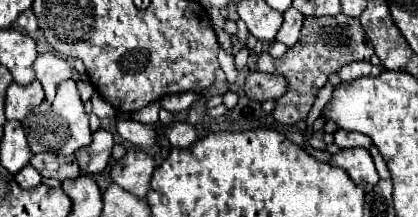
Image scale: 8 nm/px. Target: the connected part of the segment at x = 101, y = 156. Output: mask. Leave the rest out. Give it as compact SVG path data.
M98 129L94 133L92 143L86 149L80 149L76 153L82 171L84 173L102 173L106 169L106 165L110 163L112 147L114 147L112 133L106 129Z

